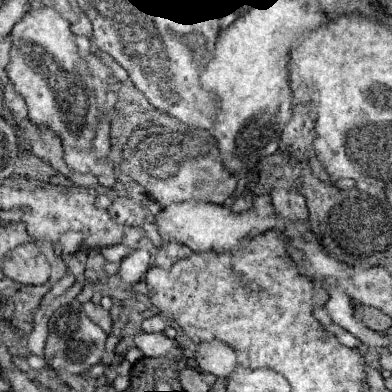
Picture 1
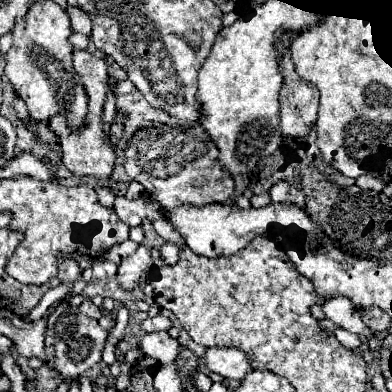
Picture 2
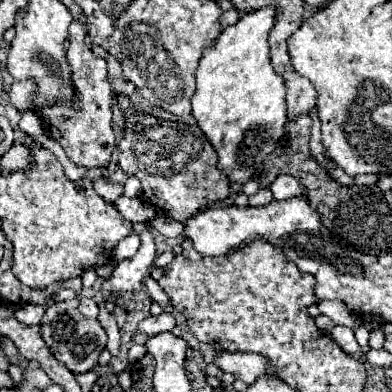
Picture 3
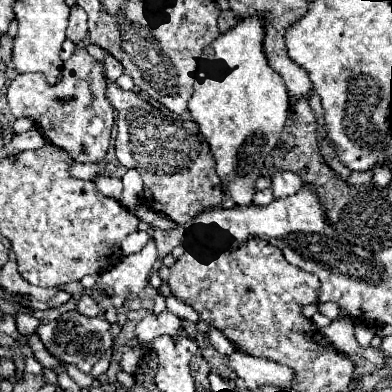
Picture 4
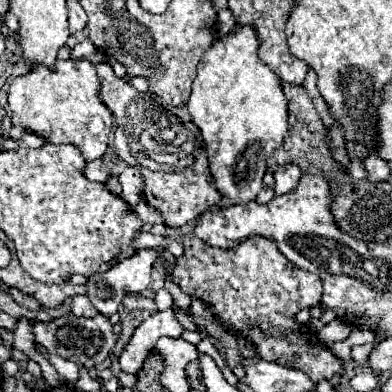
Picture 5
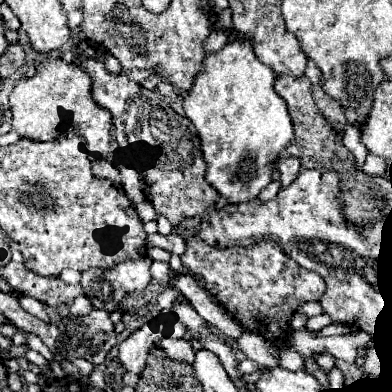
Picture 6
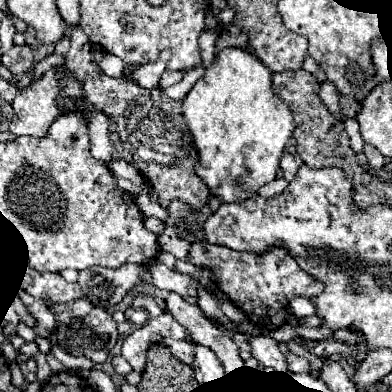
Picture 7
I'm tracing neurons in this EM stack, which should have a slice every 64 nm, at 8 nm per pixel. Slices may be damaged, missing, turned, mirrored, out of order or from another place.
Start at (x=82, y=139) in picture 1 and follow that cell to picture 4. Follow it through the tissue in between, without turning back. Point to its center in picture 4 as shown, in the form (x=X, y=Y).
(x=42, y=16)

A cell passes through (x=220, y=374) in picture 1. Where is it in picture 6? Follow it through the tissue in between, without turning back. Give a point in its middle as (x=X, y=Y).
(x=301, y=388)

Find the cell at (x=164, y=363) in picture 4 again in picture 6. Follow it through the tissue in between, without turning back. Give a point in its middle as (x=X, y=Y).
(x=180, y=351)

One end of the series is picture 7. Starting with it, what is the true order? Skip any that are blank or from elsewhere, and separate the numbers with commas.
7, 6, 5, 4, 3, 2, 1

